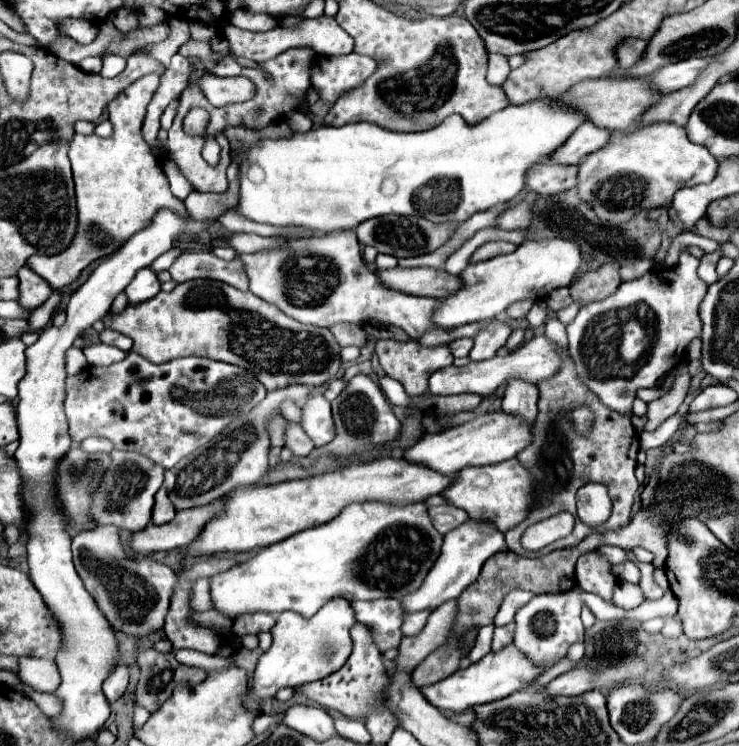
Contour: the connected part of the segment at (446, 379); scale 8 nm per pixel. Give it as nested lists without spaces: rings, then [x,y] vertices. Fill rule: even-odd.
[[[533,336],[529,342],[525,342],[521,348],[513,350],[505,358],[495,356],[489,360],[481,360],[481,362],[469,362],[463,368],[447,366],[447,368],[435,370],[429,378],[429,392],[435,396],[473,392],[473,394],[479,394],[481,398],[489,398],[497,392],[499,386],[507,386],[511,380],[537,382],[537,380],[549,378],[549,376],[553,376],[553,372],[557,370],[559,364],[561,364],[561,356],[557,356],[553,344],[549,344],[549,340],[545,340],[543,336]]]

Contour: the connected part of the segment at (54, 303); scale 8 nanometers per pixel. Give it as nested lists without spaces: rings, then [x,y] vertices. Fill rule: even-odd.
[[[53,294],[41,308],[33,310],[31,316],[27,318],[27,322],[29,322],[31,328],[40,329],[45,324],[45,320],[49,320],[53,316],[53,312],[57,310],[57,306],[59,306],[59,294]]]

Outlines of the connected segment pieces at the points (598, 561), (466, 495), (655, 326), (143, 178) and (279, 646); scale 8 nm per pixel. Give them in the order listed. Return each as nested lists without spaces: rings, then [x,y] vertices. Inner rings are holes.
[[[597,550],[579,556],[575,566],[575,580],[585,592],[597,594],[605,602],[611,602],[617,576],[613,574],[613,564]]]
[[[511,458],[491,466],[463,468],[457,480],[449,488],[445,488],[441,496],[447,500],[447,504],[463,508],[473,520],[487,518],[501,532],[507,532],[527,516],[527,510],[533,506],[531,492],[533,492],[533,478],[525,472],[525,468],[521,468],[521,464],[515,458]]]
[[[681,254],[677,268],[663,268],[661,271],[649,271],[641,278],[623,282],[619,290],[607,300],[593,302],[579,310],[577,318],[567,326],[569,336],[569,356],[575,364],[577,376],[589,386],[599,400],[613,408],[615,412],[631,412],[635,400],[635,390],[653,388],[661,376],[671,372],[685,358],[685,350],[693,338],[701,334],[699,306],[705,298],[707,284],[697,276],[699,258],[691,254]]]
[[[151,72],[139,78],[135,84],[125,88],[107,106],[109,120],[113,124],[113,134],[109,138],[75,134],[69,160],[75,180],[79,226],[73,244],[59,256],[31,256],[27,266],[37,272],[49,286],[63,288],[69,286],[79,274],[95,260],[113,254],[133,232],[139,232],[149,224],[151,216],[159,208],[171,208],[173,212],[187,212],[183,202],[175,198],[169,190],[169,180],[161,170],[159,160],[153,156],[149,144],[141,136],[141,124],[145,118],[145,108],[159,86],[159,72]]]
[[[329,600],[315,616],[309,620],[297,616],[295,612],[283,612],[277,618],[277,624],[271,628],[273,644],[271,648],[259,658],[257,668],[253,672],[253,680],[243,694],[243,706],[249,712],[261,714],[263,702],[275,698],[281,688],[297,688],[315,680],[321,680],[337,668],[345,664],[351,654],[351,638],[349,628],[355,624],[353,610],[349,608],[347,600]]]

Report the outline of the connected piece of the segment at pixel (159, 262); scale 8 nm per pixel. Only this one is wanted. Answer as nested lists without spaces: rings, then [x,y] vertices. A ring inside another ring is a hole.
[[[173,248],[173,252],[169,252],[169,254],[165,254],[165,256],[159,256],[150,267],[156,273],[167,270],[179,254],[181,254],[181,250],[179,250],[179,248]]]

